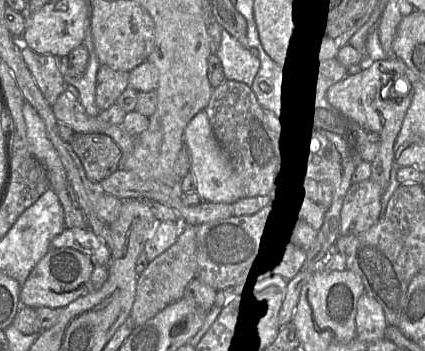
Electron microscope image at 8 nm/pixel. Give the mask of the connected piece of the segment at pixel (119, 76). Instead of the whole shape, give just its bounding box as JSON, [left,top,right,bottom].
[96,65,129,110]

